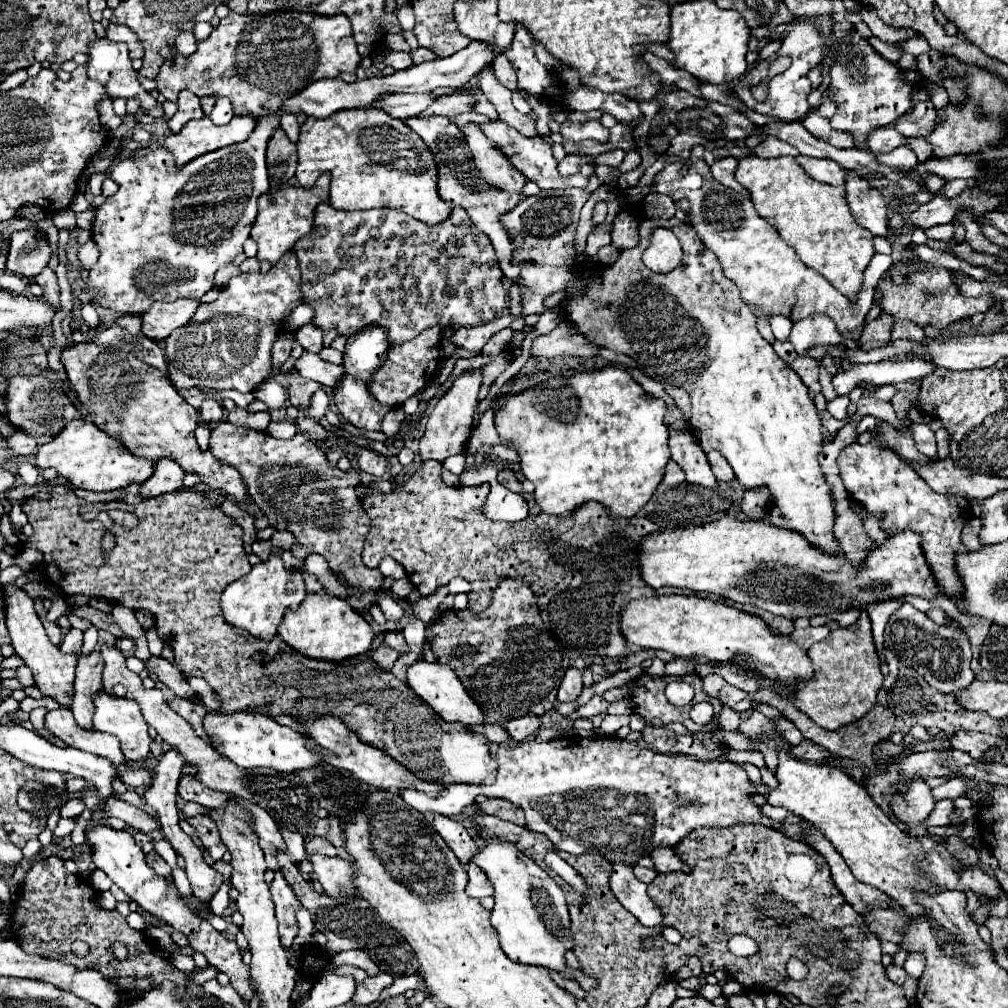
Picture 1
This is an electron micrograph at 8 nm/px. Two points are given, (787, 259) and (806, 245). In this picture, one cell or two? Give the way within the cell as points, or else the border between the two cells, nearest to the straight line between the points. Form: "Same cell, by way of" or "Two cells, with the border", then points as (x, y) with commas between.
Two cells, with the border (757, 214), (775, 227), (779, 238), (795, 250), (805, 266), (817, 271), (831, 283), (833, 288), (838, 290)

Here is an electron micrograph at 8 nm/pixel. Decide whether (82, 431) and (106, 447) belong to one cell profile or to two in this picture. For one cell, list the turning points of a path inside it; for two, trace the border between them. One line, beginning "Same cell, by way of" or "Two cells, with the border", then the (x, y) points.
Same cell, by way of (92, 442)

